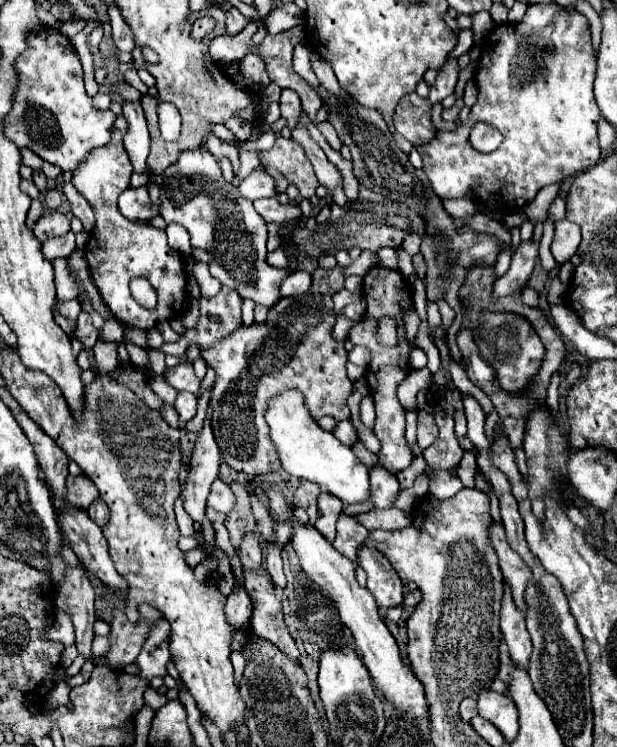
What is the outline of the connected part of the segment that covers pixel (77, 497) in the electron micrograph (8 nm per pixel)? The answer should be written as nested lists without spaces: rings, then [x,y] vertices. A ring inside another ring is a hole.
[[[79,475],[79,477],[67,477],[67,507],[75,507],[75,509],[83,509],[87,511],[87,507],[91,505],[93,499],[97,499],[99,493],[97,493],[97,487],[85,477],[85,475]]]

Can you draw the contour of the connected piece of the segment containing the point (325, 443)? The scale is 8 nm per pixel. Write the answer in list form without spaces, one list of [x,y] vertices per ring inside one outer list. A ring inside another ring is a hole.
[[[297,389],[283,391],[267,403],[265,421],[269,425],[271,443],[279,453],[281,467],[297,479],[317,483],[323,491],[333,493],[343,503],[359,503],[369,497],[369,473],[353,455],[351,447],[343,445],[333,433],[321,429],[305,407],[305,397]]]

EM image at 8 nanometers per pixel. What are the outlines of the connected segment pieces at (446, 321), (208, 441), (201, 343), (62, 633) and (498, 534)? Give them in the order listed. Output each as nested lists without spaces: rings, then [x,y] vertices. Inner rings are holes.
[[[439,299],[439,300],[437,300],[436,303],[437,303],[437,305],[439,307],[439,311],[441,313],[441,318],[442,318],[441,326],[446,331],[446,336],[445,336],[444,340],[448,347],[447,331],[448,331],[449,327],[451,326],[451,324],[453,323],[456,313],[444,299]]]
[[[207,409],[203,429],[197,435],[195,449],[189,461],[189,475],[181,483],[181,499],[185,511],[191,515],[193,521],[199,521],[205,528],[212,528],[212,523],[205,517],[205,501],[211,483],[219,475],[219,459],[221,453],[211,431],[211,409]]]
[[[221,287],[215,297],[199,297],[199,321],[195,329],[187,329],[179,341],[164,343],[160,350],[182,358],[187,347],[193,343],[199,349],[213,347],[219,339],[231,335],[231,331],[241,325],[241,303],[243,299],[239,293],[229,287]]]
[[[57,611],[57,617],[49,629],[45,629],[47,641],[59,641],[63,645],[75,643],[75,629],[71,623],[71,617],[65,615],[65,611]]]
[[[493,523],[489,529],[491,535],[491,543],[495,545],[495,551],[499,555],[499,567],[503,571],[503,577],[507,579],[507,583],[511,585],[513,591],[513,599],[517,603],[517,607],[521,611],[525,611],[525,601],[523,601],[523,591],[527,581],[531,579],[531,571],[529,567],[523,563],[523,559],[519,559],[519,555],[515,555],[515,551],[509,547],[507,539],[505,539],[505,531],[499,523]]]

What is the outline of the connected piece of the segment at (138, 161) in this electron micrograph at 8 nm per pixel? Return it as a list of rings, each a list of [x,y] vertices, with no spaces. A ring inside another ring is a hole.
[[[125,101],[123,103],[123,117],[127,119],[127,133],[125,133],[125,149],[137,173],[147,171],[147,155],[149,155],[149,131],[145,123],[145,115],[139,101]]]

